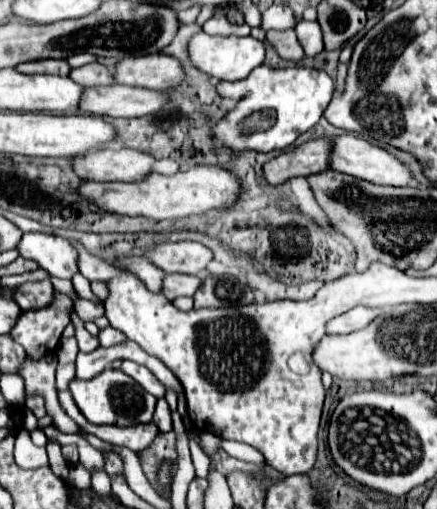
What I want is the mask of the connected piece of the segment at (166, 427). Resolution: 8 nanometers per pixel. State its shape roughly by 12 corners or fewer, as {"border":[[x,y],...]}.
{"border":[[165,398],[157,400],[153,422],[161,432],[173,430]]}

